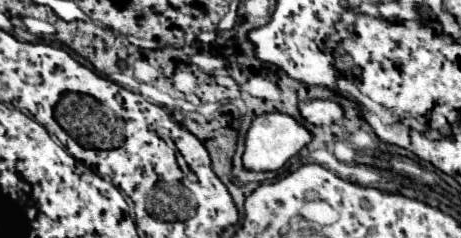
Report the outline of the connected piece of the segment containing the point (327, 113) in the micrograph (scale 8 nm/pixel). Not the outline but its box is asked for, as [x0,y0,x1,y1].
[299,100,343,126]

